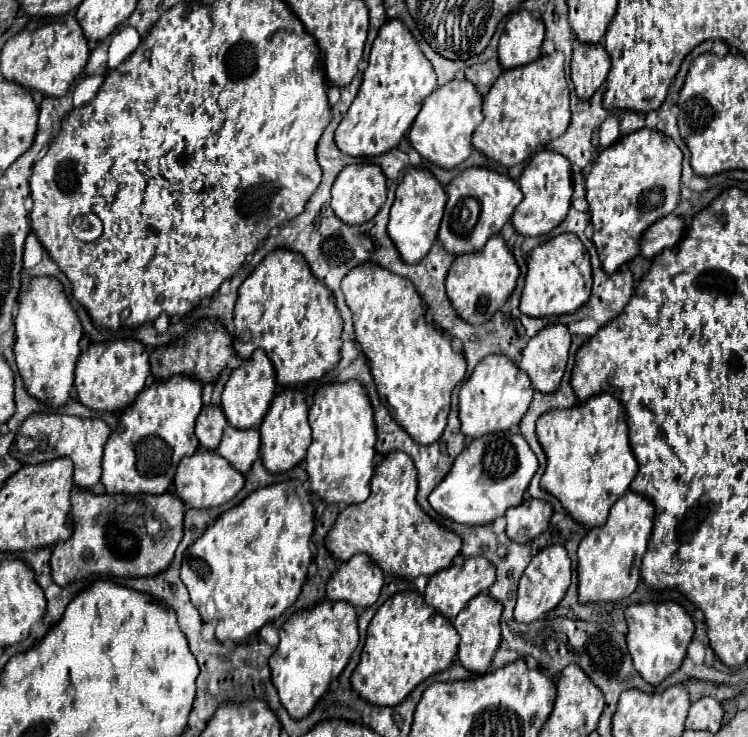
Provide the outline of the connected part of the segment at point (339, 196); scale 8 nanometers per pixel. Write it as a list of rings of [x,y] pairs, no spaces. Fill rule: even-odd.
[[[348,164],[332,186],[334,214],[346,224],[362,224],[372,220],[386,202],[386,176],[378,164]]]

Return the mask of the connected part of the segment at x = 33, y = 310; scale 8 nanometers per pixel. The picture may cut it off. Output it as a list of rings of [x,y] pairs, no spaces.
[[[52,276],[30,278],[26,294],[18,302],[18,316],[14,320],[14,354],[18,372],[30,396],[58,408],[70,398],[74,382],[74,366],[80,354],[82,326],[78,314],[70,306],[64,286]]]

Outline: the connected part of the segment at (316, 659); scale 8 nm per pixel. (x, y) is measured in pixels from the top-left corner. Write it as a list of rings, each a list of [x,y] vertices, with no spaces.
[[[322,602],[290,616],[280,628],[280,644],[270,658],[272,684],[278,690],[282,706],[292,718],[304,718],[314,704],[328,692],[332,680],[340,676],[358,646],[356,608],[344,602]]]

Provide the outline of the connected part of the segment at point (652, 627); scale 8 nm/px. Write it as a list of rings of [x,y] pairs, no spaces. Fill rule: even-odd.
[[[676,602],[632,604],[626,608],[626,624],[628,624],[628,634],[626,634],[628,652],[632,656],[634,668],[648,684],[662,682],[668,674],[672,674],[680,666],[686,654],[686,646],[694,634],[692,618]]]

